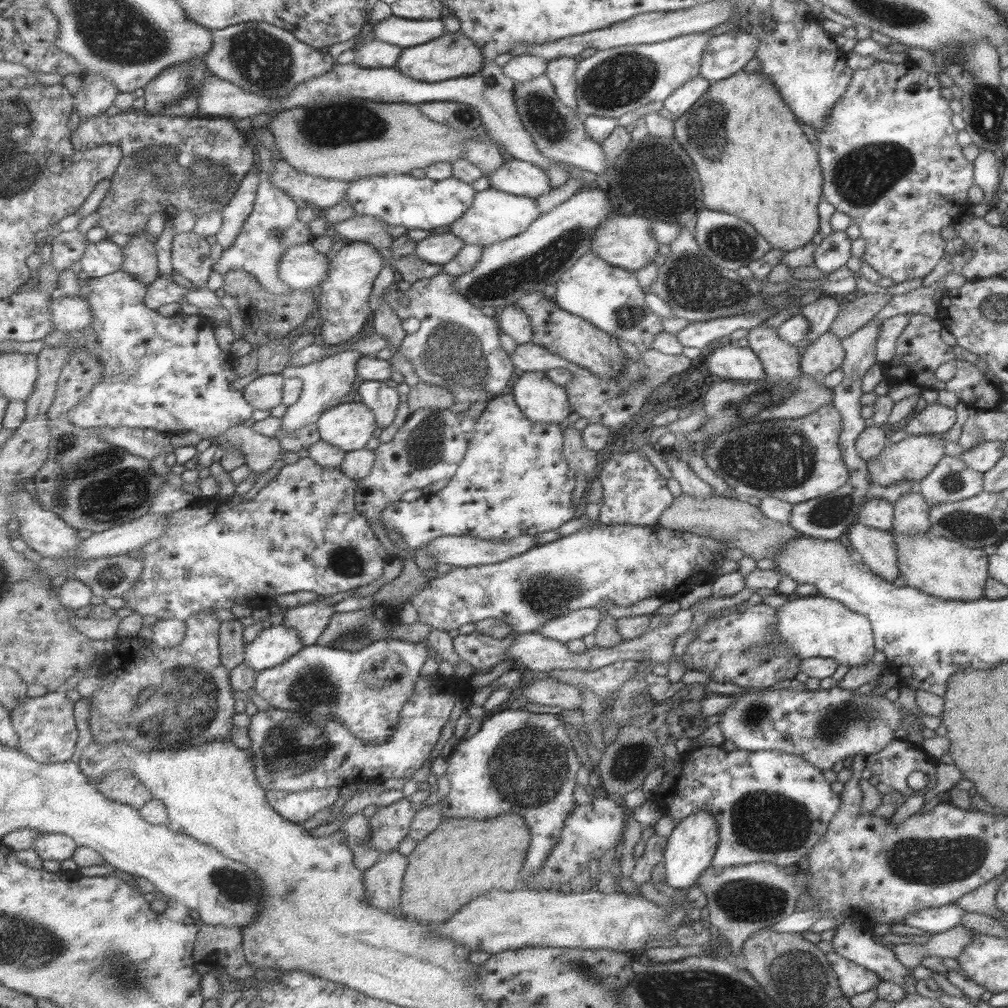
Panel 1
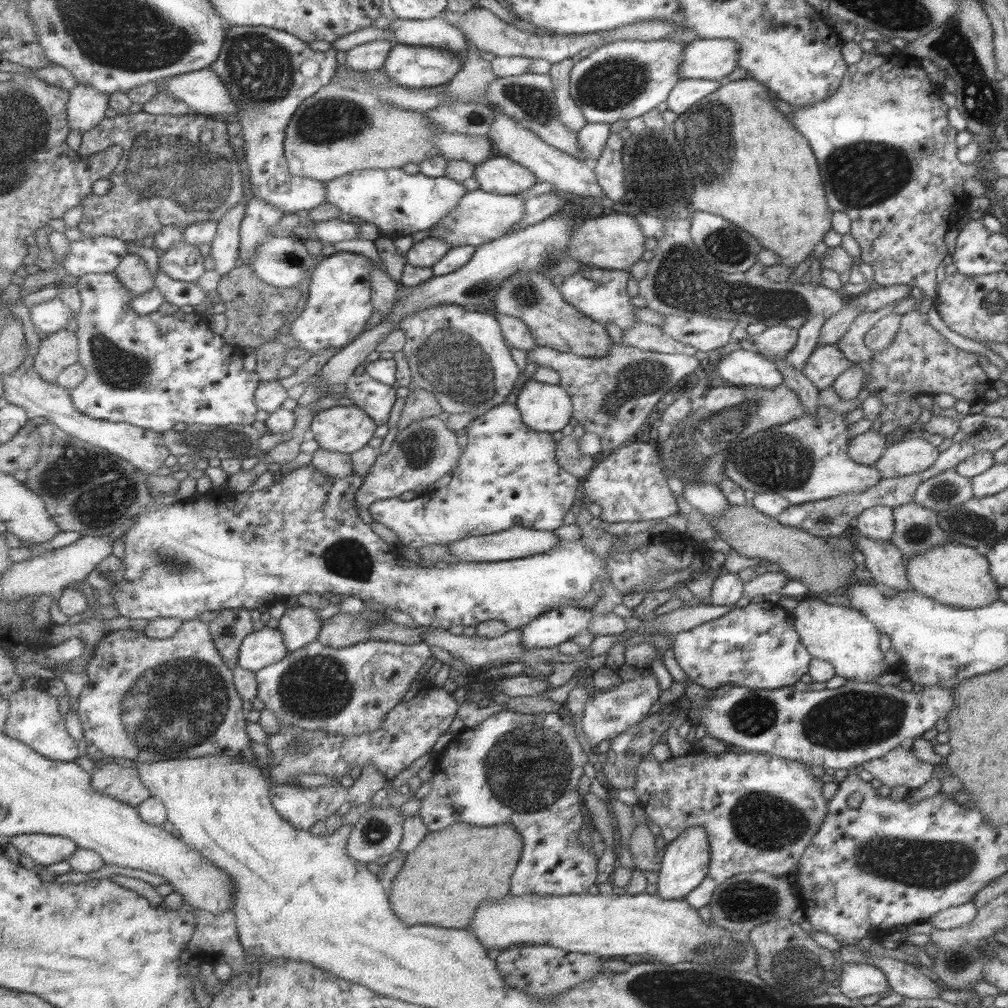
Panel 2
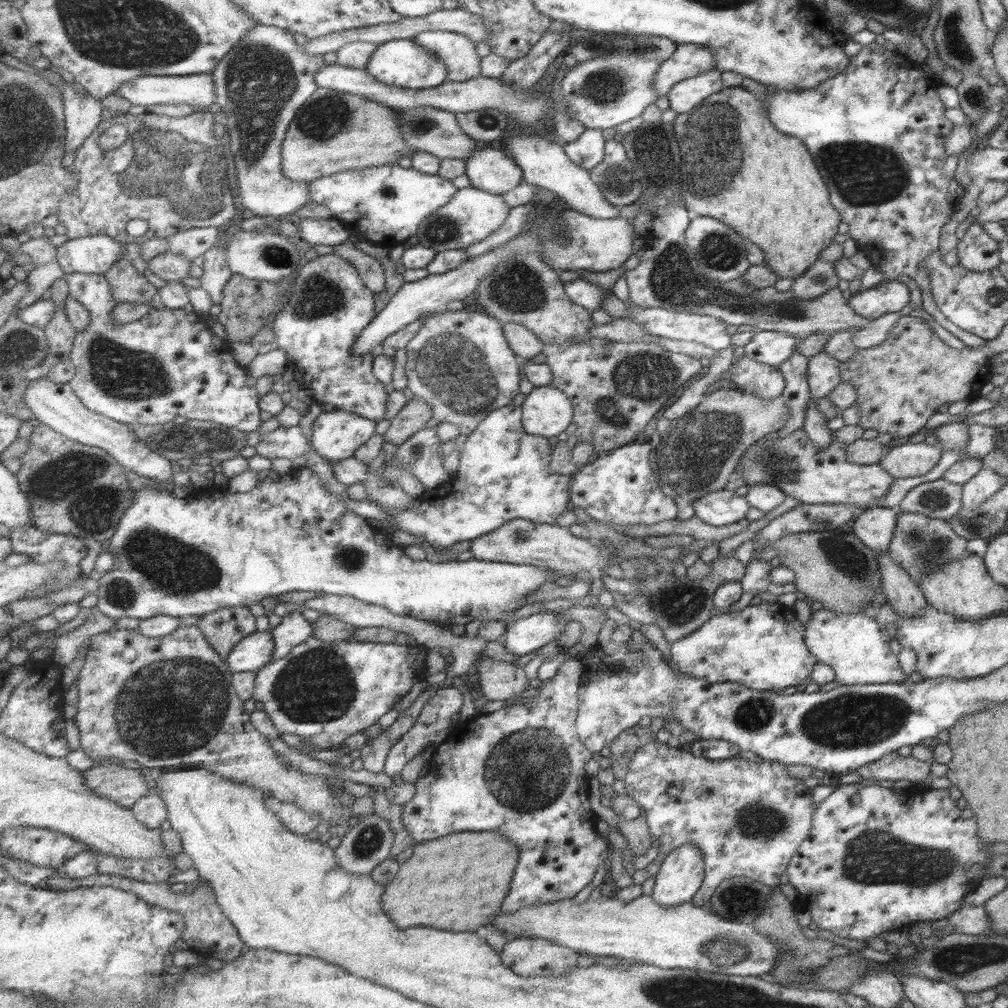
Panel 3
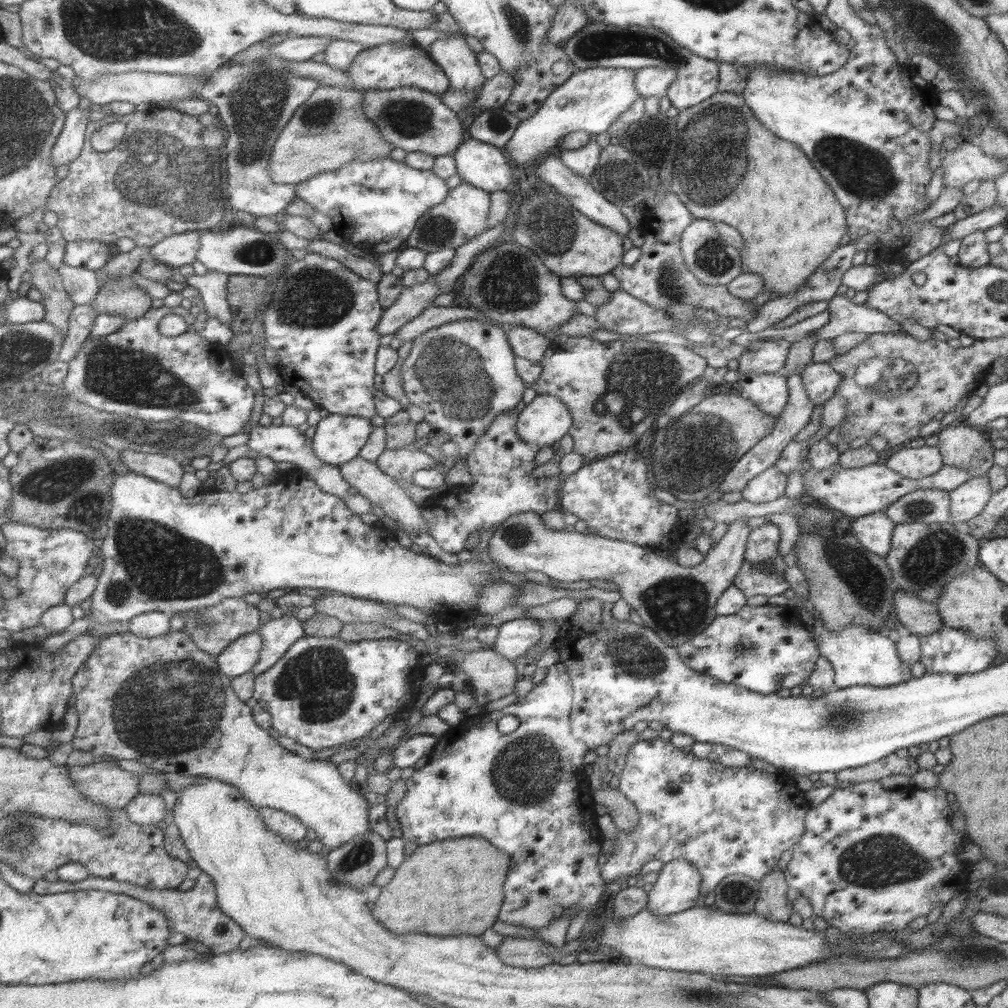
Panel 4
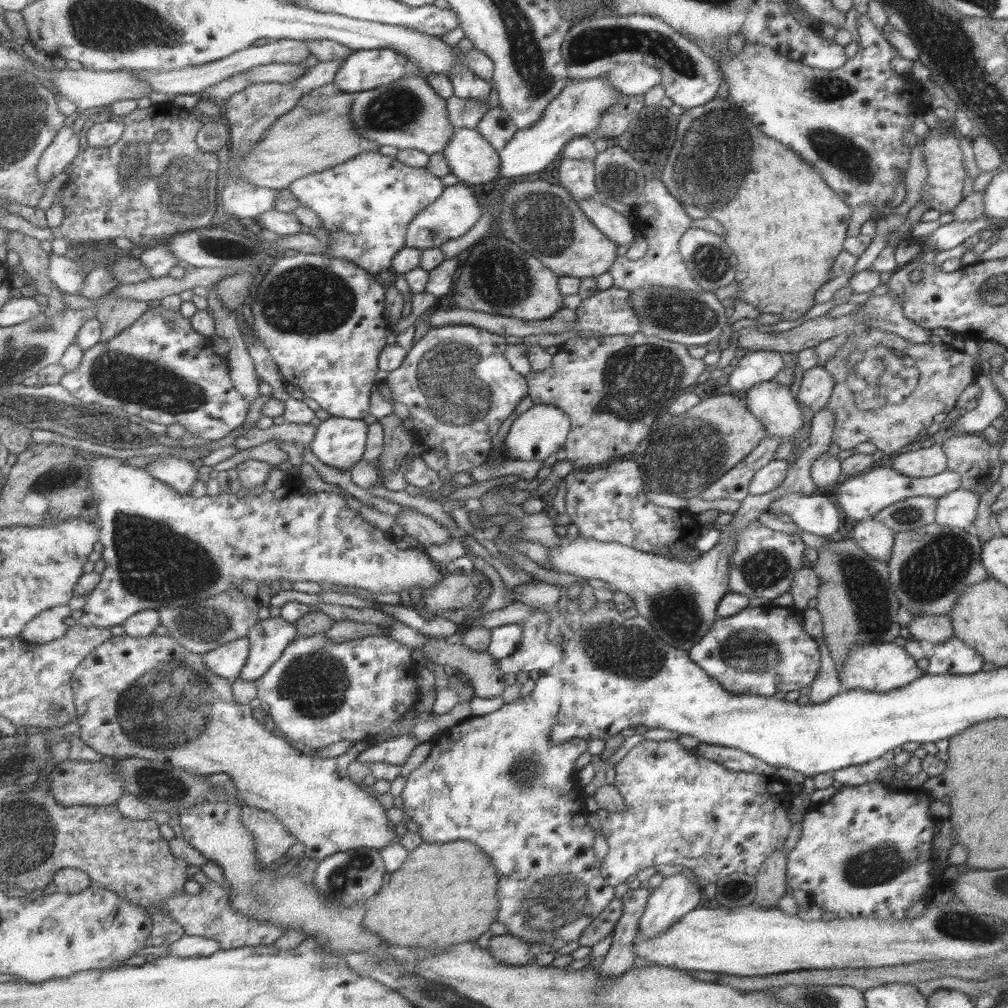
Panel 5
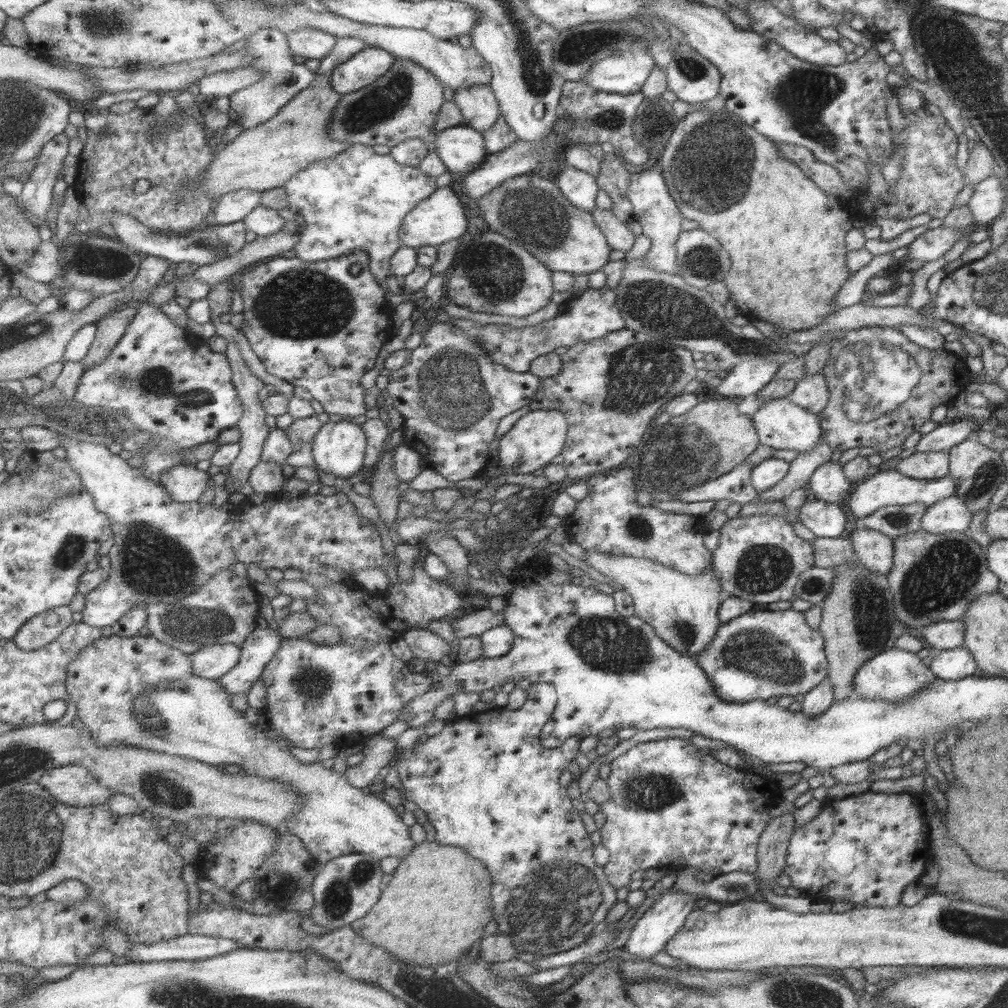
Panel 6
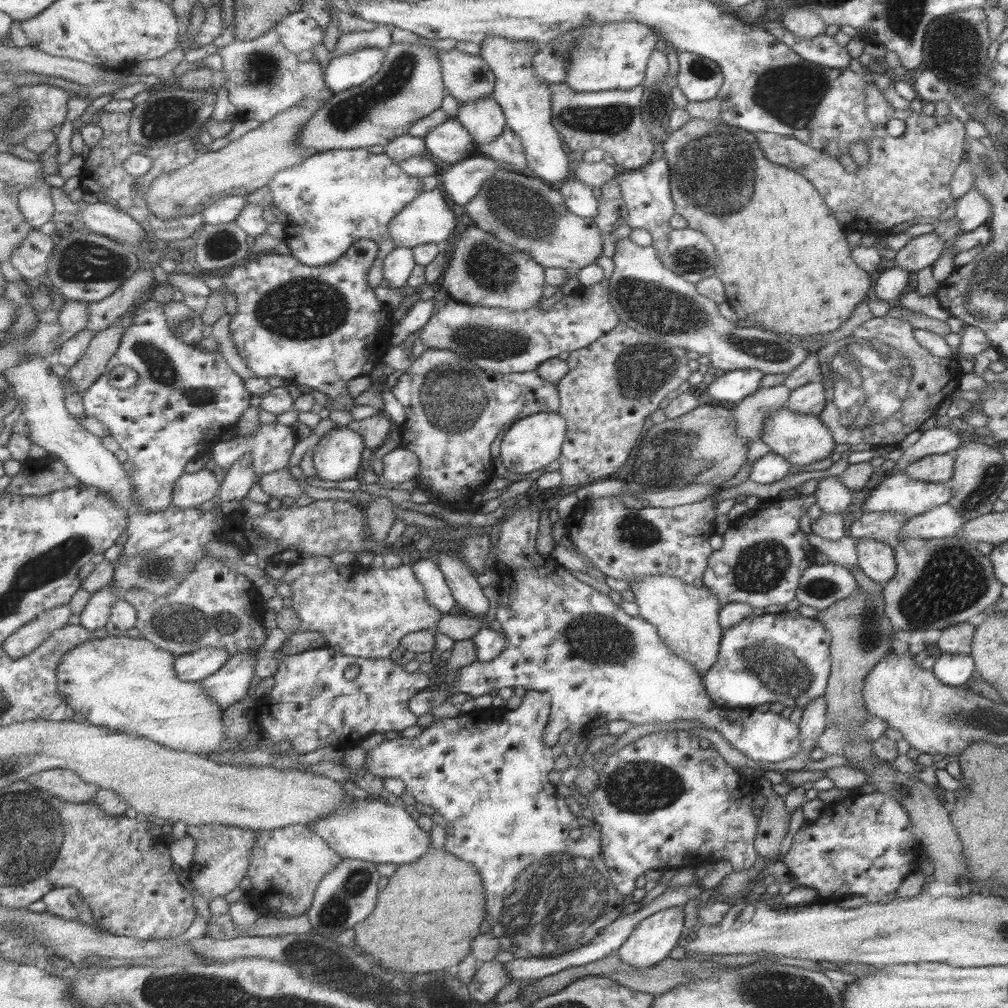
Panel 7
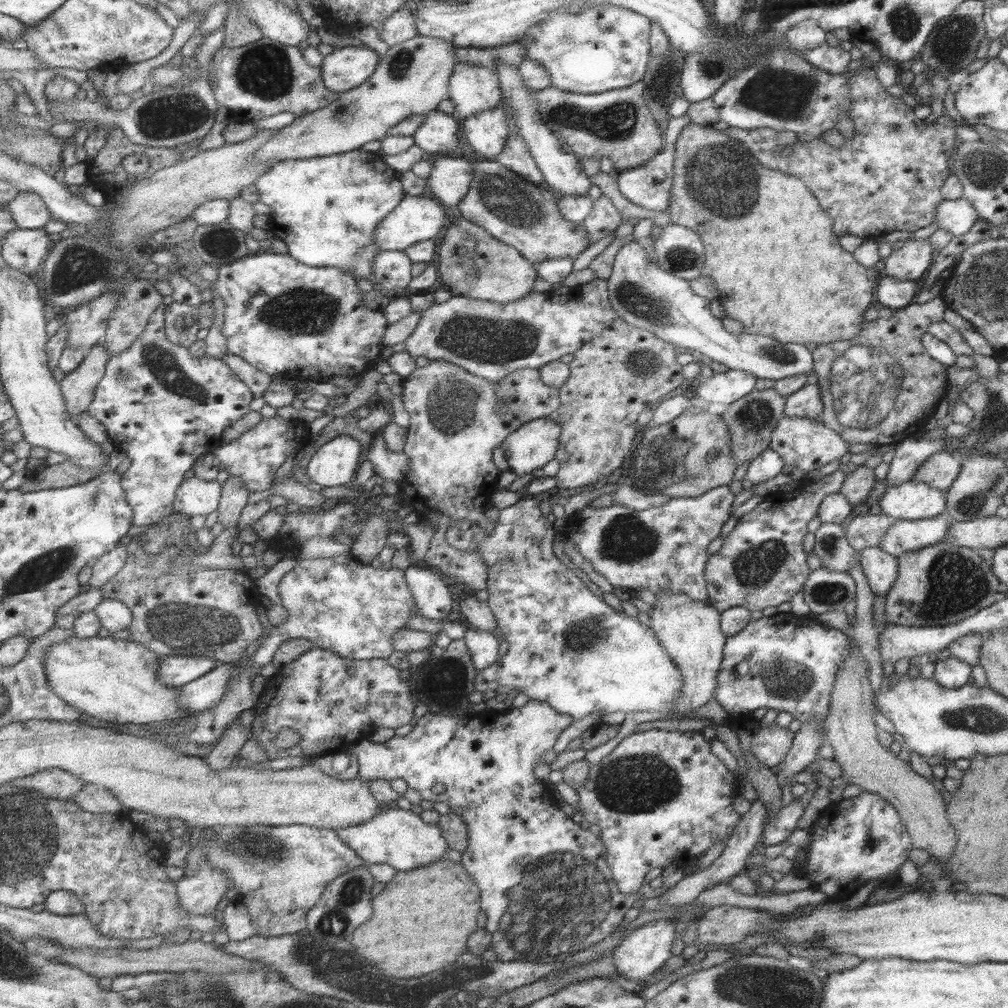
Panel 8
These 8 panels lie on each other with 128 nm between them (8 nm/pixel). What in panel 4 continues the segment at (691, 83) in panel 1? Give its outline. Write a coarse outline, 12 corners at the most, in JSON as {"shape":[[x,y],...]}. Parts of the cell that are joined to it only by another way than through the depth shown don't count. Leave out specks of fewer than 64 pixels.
{"shape":[[589,21],[564,44],[578,70],[673,66],[679,111],[717,92],[718,62],[655,27]]}

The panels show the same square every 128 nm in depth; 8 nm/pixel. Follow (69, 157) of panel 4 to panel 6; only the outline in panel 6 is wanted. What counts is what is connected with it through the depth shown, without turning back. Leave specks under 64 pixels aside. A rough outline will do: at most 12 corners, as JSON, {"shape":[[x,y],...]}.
{"shape":[[58,134],[43,148],[19,196],[44,222],[54,208],[55,186],[69,154]]}

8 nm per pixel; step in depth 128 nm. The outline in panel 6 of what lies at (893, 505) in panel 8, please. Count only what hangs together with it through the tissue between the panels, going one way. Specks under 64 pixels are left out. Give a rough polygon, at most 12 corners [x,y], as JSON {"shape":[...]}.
{"shape":[[881,470],[853,488],[845,509],[858,519],[891,505],[925,504],[956,492],[935,480]]}

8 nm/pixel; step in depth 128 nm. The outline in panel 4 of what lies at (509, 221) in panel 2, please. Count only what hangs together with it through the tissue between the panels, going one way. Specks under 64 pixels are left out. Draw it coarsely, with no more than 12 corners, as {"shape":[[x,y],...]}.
{"shape":[[462,181],[407,245],[457,249],[486,231],[492,194]]}

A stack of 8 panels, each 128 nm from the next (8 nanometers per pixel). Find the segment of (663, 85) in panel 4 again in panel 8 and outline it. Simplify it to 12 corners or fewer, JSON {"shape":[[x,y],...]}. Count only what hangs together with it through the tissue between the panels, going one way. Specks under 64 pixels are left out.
{"shape":[[617,6],[553,13],[519,39],[553,86],[641,81],[651,22]]}

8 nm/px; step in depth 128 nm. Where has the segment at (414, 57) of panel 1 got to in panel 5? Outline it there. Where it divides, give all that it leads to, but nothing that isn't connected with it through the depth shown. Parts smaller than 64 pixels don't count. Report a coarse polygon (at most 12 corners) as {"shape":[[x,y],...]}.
{"shape":[[391,48],[353,51],[334,83],[363,93],[413,73],[443,98],[454,96],[449,75],[427,74]]}

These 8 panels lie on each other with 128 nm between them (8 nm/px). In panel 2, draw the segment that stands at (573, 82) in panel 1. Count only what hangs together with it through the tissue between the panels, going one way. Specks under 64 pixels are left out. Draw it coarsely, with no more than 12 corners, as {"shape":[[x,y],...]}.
{"shape":[[577,58],[552,65],[561,120],[579,132],[589,122],[571,94]]}

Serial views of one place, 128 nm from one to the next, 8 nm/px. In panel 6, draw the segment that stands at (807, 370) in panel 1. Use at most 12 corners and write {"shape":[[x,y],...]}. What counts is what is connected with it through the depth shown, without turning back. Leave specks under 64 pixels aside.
{"shape":[[819,372],[801,376],[789,402],[816,415],[829,390]]}

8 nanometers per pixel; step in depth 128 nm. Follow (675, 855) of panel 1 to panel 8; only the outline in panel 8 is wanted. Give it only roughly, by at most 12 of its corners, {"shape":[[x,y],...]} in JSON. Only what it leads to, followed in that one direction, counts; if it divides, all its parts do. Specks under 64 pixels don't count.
{"shape":[[646,922],[613,948],[617,972],[635,983],[671,956],[675,922]]}

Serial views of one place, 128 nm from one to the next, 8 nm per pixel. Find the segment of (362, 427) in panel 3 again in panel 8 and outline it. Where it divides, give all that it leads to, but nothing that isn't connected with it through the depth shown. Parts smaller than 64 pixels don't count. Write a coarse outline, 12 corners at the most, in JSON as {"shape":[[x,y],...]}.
{"shape":[[343,433],[319,443],[306,470],[323,487],[349,486],[361,442]]}

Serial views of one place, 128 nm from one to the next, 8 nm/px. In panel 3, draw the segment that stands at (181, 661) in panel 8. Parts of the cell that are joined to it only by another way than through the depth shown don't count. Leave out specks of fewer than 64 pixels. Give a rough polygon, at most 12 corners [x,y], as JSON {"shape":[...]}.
{"shape":[[271,630],[245,637],[229,654],[233,673],[260,671],[275,656]]}

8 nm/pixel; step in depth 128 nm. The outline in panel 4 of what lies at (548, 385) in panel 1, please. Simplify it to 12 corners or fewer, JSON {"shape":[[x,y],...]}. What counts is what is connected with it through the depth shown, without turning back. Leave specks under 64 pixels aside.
{"shape":[[537,394],[521,411],[517,432],[542,449],[570,434],[572,410]]}

